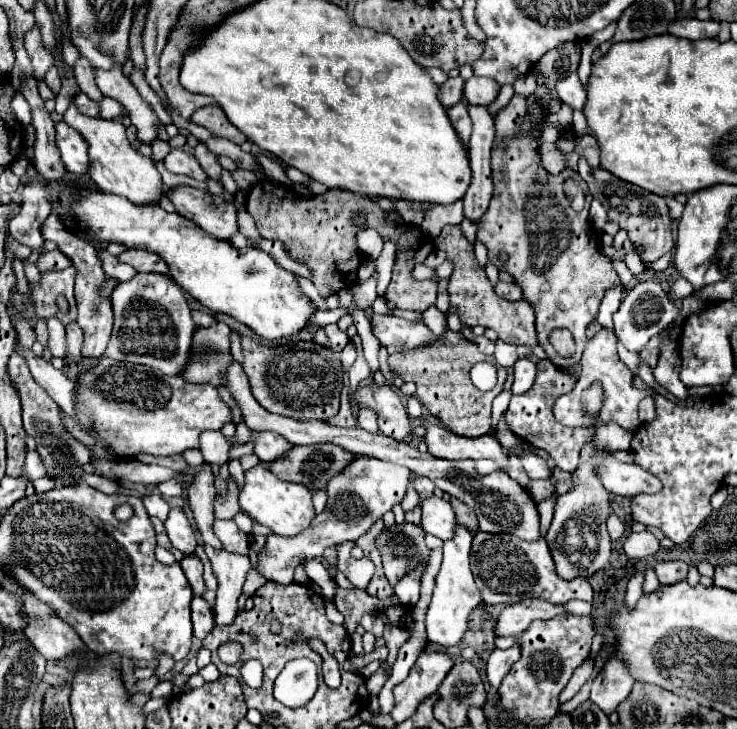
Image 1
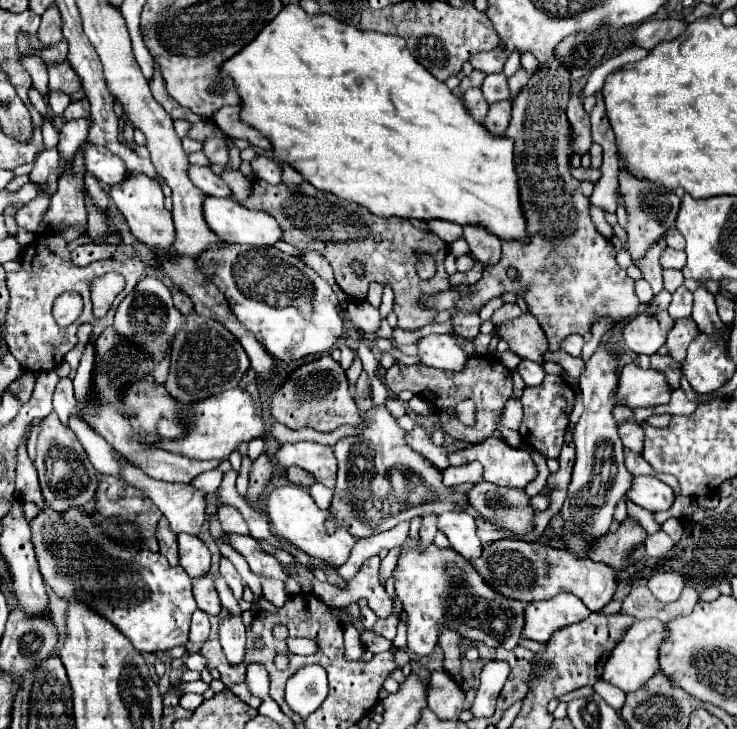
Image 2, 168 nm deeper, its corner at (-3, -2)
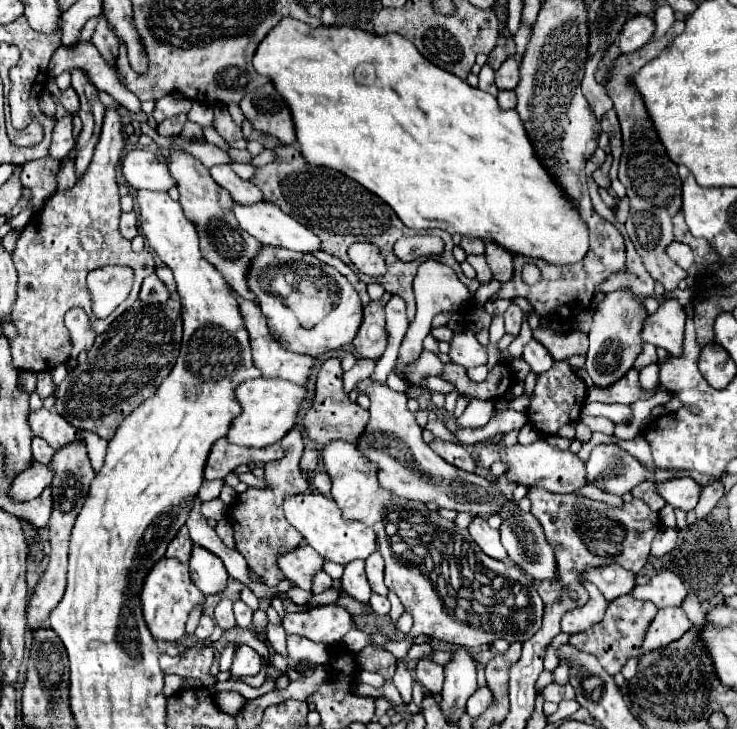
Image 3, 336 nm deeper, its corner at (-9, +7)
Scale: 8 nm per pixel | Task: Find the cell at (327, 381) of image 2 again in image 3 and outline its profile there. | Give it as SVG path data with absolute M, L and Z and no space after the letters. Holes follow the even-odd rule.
M337 357L327 359L317 375L315 381L315 397L311 407L303 415L303 433L317 443L319 447L325 445L325 441L341 439L349 443L357 443L357 437L361 435L361 429L365 429L365 421L369 421L369 411L359 407L349 399L349 393L343 389L343 369L341 361Z

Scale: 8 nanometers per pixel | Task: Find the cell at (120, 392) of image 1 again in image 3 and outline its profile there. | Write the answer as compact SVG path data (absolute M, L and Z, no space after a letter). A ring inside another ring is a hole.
M259 377L239 383L235 389L235 397L241 405L241 413L231 421L225 439L243 447L267 447L277 443L295 425L295 417L299 411L299 403L305 397L305 389L289 381Z

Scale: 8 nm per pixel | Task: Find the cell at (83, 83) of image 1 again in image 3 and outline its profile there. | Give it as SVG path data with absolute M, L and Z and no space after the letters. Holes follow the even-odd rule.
M107 107L99 143L93 153L93 161L85 171L85 177L75 183L73 189L51 195L49 203L37 211L31 223L19 235L15 245L13 263L19 273L17 301L13 305L13 325L19 337L11 343L13 365L23 371L51 371L61 363L69 361L71 337L63 323L63 315L71 307L83 307L91 319L95 335L105 333L115 317L125 313L135 301L139 287L147 275L155 271L155 259L149 249L135 253L131 243L119 235L119 197L117 197L117 139L123 135L123 123L117 107ZM103 265L129 265L135 269L135 283L125 299L111 317L97 319L91 313L91 295L87 289L87 273Z

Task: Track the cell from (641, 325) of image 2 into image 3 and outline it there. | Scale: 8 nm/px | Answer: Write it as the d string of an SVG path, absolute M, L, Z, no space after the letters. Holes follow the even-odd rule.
M667 299L655 313L651 313L641 331L641 339L655 347L661 347L673 355L681 353L683 343L683 329L685 329L685 311L679 301Z

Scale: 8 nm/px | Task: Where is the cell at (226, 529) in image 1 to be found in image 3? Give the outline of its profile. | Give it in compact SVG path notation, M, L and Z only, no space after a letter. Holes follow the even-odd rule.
M299 545L279 555L277 565L285 573L285 577L291 579L297 587L311 591L311 577L321 569L323 557L317 555L317 551L309 545Z

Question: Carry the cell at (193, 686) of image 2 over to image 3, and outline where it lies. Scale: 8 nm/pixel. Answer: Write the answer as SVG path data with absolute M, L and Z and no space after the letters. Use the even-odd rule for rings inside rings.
M239 645L233 655L233 665L229 669L231 677L241 677L241 675L257 675L261 671L261 657L247 645Z

